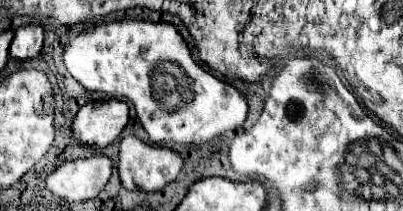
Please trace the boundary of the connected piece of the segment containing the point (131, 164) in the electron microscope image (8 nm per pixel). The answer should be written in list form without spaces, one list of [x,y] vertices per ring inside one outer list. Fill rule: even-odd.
[[[127,135],[121,139],[121,147],[119,147],[119,165],[117,165],[117,171],[119,171],[119,179],[121,179],[121,185],[125,189],[141,189],[141,191],[161,191],[167,183],[171,183],[177,175],[179,175],[179,169],[183,165],[183,159],[167,149],[167,147],[153,147],[153,145],[145,145],[143,141],[139,141],[137,137],[133,135]]]

